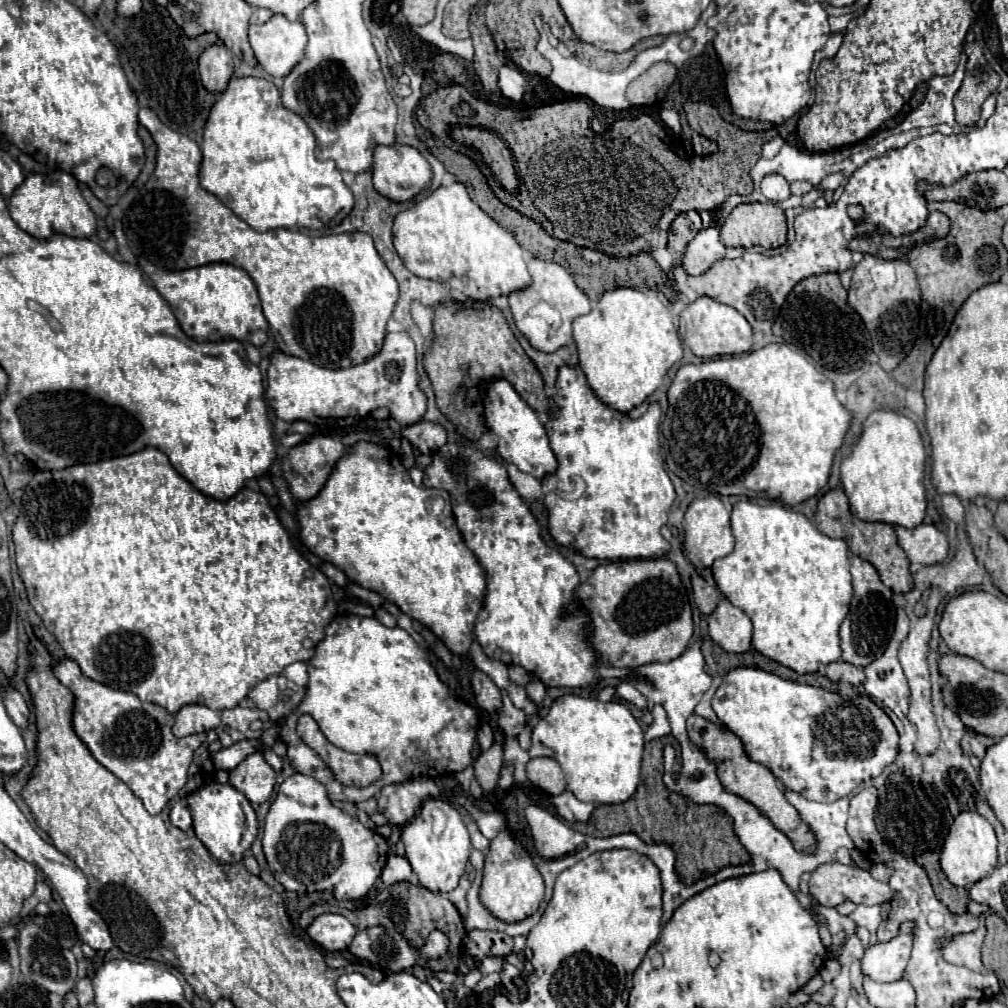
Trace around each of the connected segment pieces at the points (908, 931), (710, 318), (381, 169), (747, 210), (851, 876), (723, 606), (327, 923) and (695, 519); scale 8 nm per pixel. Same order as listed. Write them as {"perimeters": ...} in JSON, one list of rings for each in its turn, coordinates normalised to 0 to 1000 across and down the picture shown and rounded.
{"perimeters":[[[[897,914],[887,932],[861,939],[855,949],[855,965],[871,975],[895,971],[907,938],[907,920],[907,914]]],[[[692,295],[688,301],[685,301],[677,313],[675,313],[675,326],[673,332],[681,344],[692,354],[704,356],[712,352],[730,352],[740,350],[746,344],[746,324],[744,320],[724,303],[712,301],[704,295]]],[[[389,144],[389,146],[373,146],[371,148],[371,188],[391,201],[403,201],[413,197],[421,188],[427,188],[429,182],[429,166],[417,154],[415,148],[405,144]]],[[[740,201],[740,203],[732,203],[718,219],[716,227],[714,227],[714,239],[720,245],[746,245],[746,243],[754,243],[758,247],[770,247],[776,245],[780,241],[780,213],[774,205],[766,203],[766,201]]],[[[819,856],[813,858],[804,872],[804,888],[819,900],[829,900],[837,894],[845,896],[857,896],[857,898],[873,898],[885,892],[885,884],[879,876],[869,874],[861,864],[855,864],[847,858],[835,858],[835,856]]],[[[716,594],[708,608],[702,610],[704,632],[722,648],[738,648],[746,644],[746,616],[744,612],[728,602],[722,594]]],[[[317,908],[306,920],[306,930],[323,943],[341,943],[353,928],[353,920],[341,908]]],[[[712,493],[688,495],[679,511],[679,545],[688,563],[704,563],[710,555],[720,553],[728,545],[728,531],[724,525],[724,509]]]]}

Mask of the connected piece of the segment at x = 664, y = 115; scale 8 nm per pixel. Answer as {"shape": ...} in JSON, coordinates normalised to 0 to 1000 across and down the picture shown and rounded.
{"shape":[[[657,108],[655,110],[655,118],[669,130],[675,132],[675,114],[668,108]]]}

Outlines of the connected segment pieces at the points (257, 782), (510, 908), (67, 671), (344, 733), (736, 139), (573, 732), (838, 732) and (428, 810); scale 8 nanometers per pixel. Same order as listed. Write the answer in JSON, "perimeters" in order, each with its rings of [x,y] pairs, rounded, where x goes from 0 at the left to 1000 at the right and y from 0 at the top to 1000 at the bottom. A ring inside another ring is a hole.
{"perimeters":[[[[250,747],[228,765],[228,779],[242,787],[248,797],[258,799],[266,795],[272,785],[274,765],[264,757],[260,747]]],[[[504,822],[496,824],[486,834],[486,844],[480,852],[480,872],[476,880],[476,894],[480,900],[498,914],[510,916],[534,904],[540,892],[540,874],[536,864],[532,862],[526,846],[512,834]]],[[[69,652],[56,656],[52,666],[60,674],[60,678],[65,680],[73,689],[71,721],[73,721],[75,729],[79,731],[79,735],[87,741],[87,745],[91,747],[91,751],[97,757],[101,757],[107,765],[111,765],[117,773],[121,773],[131,783],[131,787],[137,793],[141,793],[141,797],[149,809],[157,809],[167,799],[167,795],[183,781],[185,769],[187,769],[187,759],[190,755],[190,747],[204,735],[204,727],[194,727],[194,729],[187,729],[181,733],[173,731],[171,729],[173,711],[163,701],[153,699],[153,697],[141,697],[133,688],[115,686],[97,676],[83,672],[77,658]]],[[[333,610],[331,614],[329,614],[329,618],[323,622],[323,626],[321,626],[321,634],[313,640],[313,644],[312,644],[312,652],[306,656],[306,670],[308,670],[308,676],[306,676],[306,682],[304,682],[304,689],[302,689],[302,693],[298,695],[298,699],[284,711],[284,717],[282,717],[282,721],[280,721],[280,735],[284,737],[284,741],[286,741],[286,753],[288,753],[288,759],[296,765],[296,767],[300,767],[300,769],[308,769],[308,771],[312,771],[313,775],[317,775],[323,783],[325,783],[325,789],[327,789],[327,793],[337,793],[337,795],[349,795],[349,797],[355,797],[355,795],[363,795],[363,793],[367,793],[367,791],[375,791],[377,789],[377,783],[381,781],[381,779],[385,779],[385,777],[397,777],[397,775],[403,775],[403,773],[407,773],[407,771],[413,771],[413,769],[431,769],[431,767],[437,767],[437,769],[440,769],[440,767],[454,767],[454,765],[458,765],[458,763],[462,763],[466,757],[468,757],[468,739],[470,739],[470,733],[472,733],[472,721],[474,721],[474,703],[468,703],[468,701],[464,701],[464,699],[458,699],[456,695],[452,695],[452,693],[448,693],[446,689],[444,689],[444,684],[442,684],[442,680],[435,674],[435,670],[433,670],[433,666],[429,664],[429,660],[423,656],[423,652],[421,652],[421,648],[419,648],[419,644],[413,640],[413,636],[401,626],[401,624],[397,624],[397,622],[391,622],[391,624],[385,624],[385,622],[381,622],[377,616],[373,616],[371,612],[355,612],[355,610]],[[302,707],[306,707],[306,709],[310,709],[312,711],[312,715],[315,717],[315,721],[321,725],[321,729],[325,731],[325,735],[327,737],[331,737],[331,739],[335,739],[337,743],[341,743],[341,745],[349,745],[349,747],[369,747],[371,745],[371,751],[375,753],[375,757],[377,757],[377,761],[379,761],[379,771],[375,773],[375,775],[371,775],[369,779],[365,779],[365,781],[351,781],[351,779],[341,779],[341,777],[337,777],[337,775],[333,775],[333,771],[331,771],[331,767],[327,765],[327,761],[296,731],[296,727],[294,727],[294,715],[296,715],[296,711],[298,709],[302,709]]],[[[450,84],[442,88],[435,88],[427,92],[423,98],[413,108],[413,118],[417,120],[419,126],[427,128],[433,138],[440,140],[444,146],[450,150],[456,150],[464,154],[468,160],[474,162],[478,172],[484,178],[486,188],[492,191],[492,195],[516,209],[522,215],[528,215],[532,221],[536,221],[548,235],[565,239],[573,245],[583,245],[597,249],[607,255],[625,255],[637,249],[649,249],[653,245],[661,245],[661,231],[665,227],[665,221],[669,215],[677,209],[708,209],[714,205],[722,193],[744,193],[748,189],[748,182],[744,178],[744,168],[746,164],[754,158],[756,154],[756,144],[760,140],[772,134],[769,127],[757,130],[740,130],[718,120],[714,112],[700,102],[681,102],[681,118],[688,130],[698,134],[704,140],[712,142],[712,151],[702,155],[692,155],[684,153],[678,149],[676,142],[665,139],[663,130],[651,122],[643,114],[635,114],[629,118],[613,118],[607,122],[603,130],[597,134],[589,134],[585,128],[585,118],[588,114],[585,104],[579,98],[563,98],[558,102],[549,102],[534,107],[502,108],[494,106],[466,94],[460,86]],[[450,94],[456,96],[456,102],[450,102]],[[454,124],[466,124],[466,126],[484,126],[492,130],[502,144],[508,148],[514,164],[514,188],[510,191],[502,189],[488,174],[488,170],[474,160],[468,154],[468,148],[452,142],[446,136],[446,128]]],[[[560,689],[552,693],[546,701],[546,707],[532,717],[528,723],[528,741],[526,751],[548,751],[558,761],[563,783],[577,795],[595,797],[595,799],[607,799],[607,797],[619,797],[623,795],[635,777],[635,755],[637,755],[637,743],[639,743],[639,727],[635,718],[625,703],[615,695],[591,695],[587,691],[573,691],[573,689]]],[[[748,662],[722,666],[708,688],[706,703],[714,717],[736,733],[744,753],[762,761],[784,785],[806,795],[831,795],[839,791],[853,777],[871,771],[891,749],[891,725],[887,717],[859,689],[853,689],[849,697],[815,682],[780,676]],[[823,703],[825,717],[815,717]],[[810,719],[813,719],[812,739],[808,739]],[[808,741],[813,741],[813,749],[806,749]]],[[[423,793],[415,809],[399,820],[399,836],[403,840],[403,852],[407,854],[417,878],[427,884],[442,886],[448,884],[460,868],[468,836],[458,809],[440,793]]]]}

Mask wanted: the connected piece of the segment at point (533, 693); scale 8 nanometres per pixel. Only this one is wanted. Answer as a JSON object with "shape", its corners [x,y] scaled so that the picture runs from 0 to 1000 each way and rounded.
{"shape":[[[528,674],[528,676],[522,680],[522,686],[524,686],[526,693],[528,693],[530,697],[534,697],[534,695],[538,695],[538,693],[540,693],[542,682],[540,682],[540,680],[538,680],[534,674]]]}

